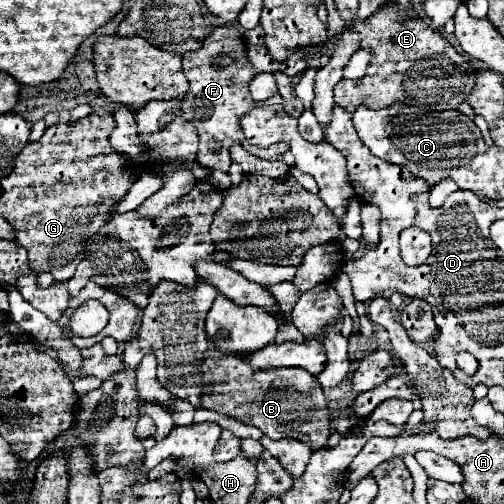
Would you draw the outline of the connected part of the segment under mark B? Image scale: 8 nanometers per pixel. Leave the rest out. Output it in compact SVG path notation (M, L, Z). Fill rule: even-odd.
M211 345L205 353L203 379L207 383L207 391L201 399L205 409L235 417L245 425L255 425L271 439L291 437L307 443L309 447L327 445L331 435L331 409L327 407L327 399L315 375L309 375L297 367L251 371L239 355L221 353Z

